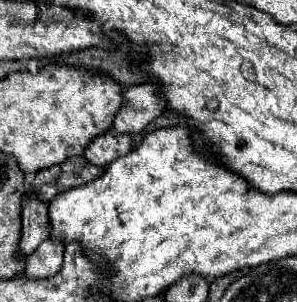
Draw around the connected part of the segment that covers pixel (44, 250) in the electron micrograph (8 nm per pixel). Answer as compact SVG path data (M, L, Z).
M48 239L28 257L30 263L26 263L26 269L22 275L26 275L26 279L54 277L56 271L62 269L62 255L64 255L62 243L52 243Z

